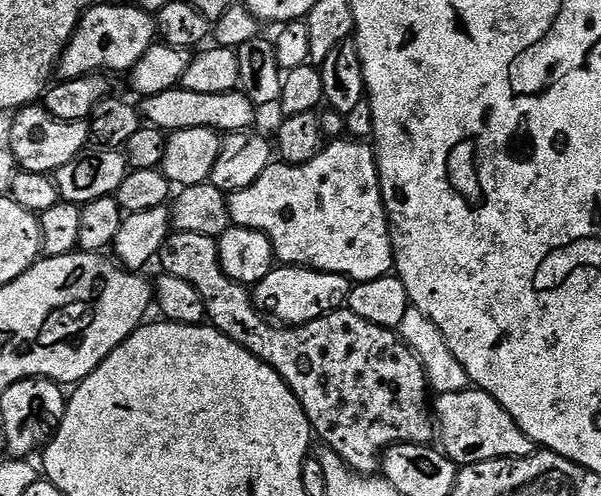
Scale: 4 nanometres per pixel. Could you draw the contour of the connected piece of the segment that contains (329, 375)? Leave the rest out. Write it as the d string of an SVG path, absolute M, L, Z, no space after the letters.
M176 231L175 233L169 235L168 240L166 240L164 243L164 247L160 250L158 256L158 263L161 263L161 265L164 266L163 270L167 272L167 274L173 275L174 277L182 277L182 281L190 281L190 285L194 285L194 289L198 289L198 293L202 293L202 301L204 302L206 319L207 322L211 324L211 326L215 327L216 330L220 331L226 337L230 337L231 339L233 339L238 345L242 345L250 353L254 353L254 357L258 357L261 361L263 361L263 363L265 363L266 365L270 365L274 370L278 372L278 374L282 377L282 381L286 381L286 385L294 393L294 397L298 397L298 401L302 405L302 409L304 410L304 412L306 413L306 417L310 421L310 425L312 426L315 438L319 440L319 442L321 439L321 441L324 442L323 446L327 448L327 450L338 453L338 457L342 457L342 461L346 461L346 465L351 471L356 471L359 475L375 476L377 472L381 470L384 452L387 451L389 447L394 446L396 443L431 444L433 440L437 438L438 427L437 424L434 422L434 411L433 408L430 406L430 399L428 403L428 395L430 396L428 375L424 372L424 366L421 365L418 356L416 356L416 354L414 354L412 350L404 344L403 339L400 338L399 334L397 334L397 332L393 330L393 328L379 327L378 325L374 325L370 321L366 321L362 317L358 317L352 311L349 311L347 309L341 309L339 311L335 311L334 313L330 313L329 315L323 315L318 321L310 321L309 323L307 323L306 325L302 325L301 327L286 327L283 325L277 325L260 314L260 310L258 310L258 308L256 308L256 304L252 302L252 291L249 290L249 288L245 286L245 284L234 281L230 277L226 277L226 273L222 273L222 265L218 261L218 245L216 244L216 239L211 239L210 237L202 237L202 233L186 233L185 231Z

